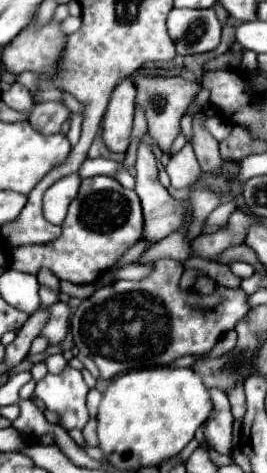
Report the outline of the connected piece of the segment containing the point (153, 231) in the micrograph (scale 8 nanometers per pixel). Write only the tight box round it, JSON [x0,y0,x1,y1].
[136,142,188,244]

